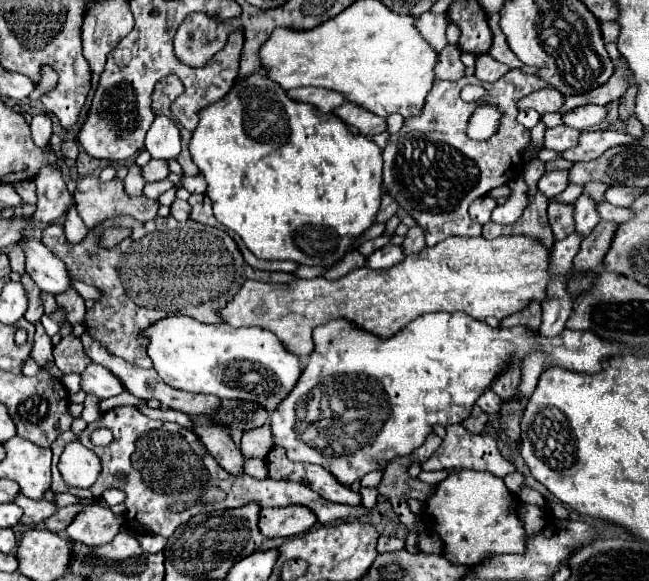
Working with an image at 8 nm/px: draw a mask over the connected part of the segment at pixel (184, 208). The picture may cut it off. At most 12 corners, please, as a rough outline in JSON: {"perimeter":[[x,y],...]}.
{"perimeter":[[175,199],[171,203],[171,217],[187,221],[191,207],[187,201]]}

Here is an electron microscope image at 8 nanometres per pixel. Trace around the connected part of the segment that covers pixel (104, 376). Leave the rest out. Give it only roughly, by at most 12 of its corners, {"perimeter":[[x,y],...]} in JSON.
{"perimeter":[[97,363],[81,373],[85,393],[107,399],[123,393],[123,383]]}

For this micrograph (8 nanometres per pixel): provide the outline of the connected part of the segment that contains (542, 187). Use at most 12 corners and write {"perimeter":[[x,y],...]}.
{"perimeter":[[567,169],[545,173],[539,191],[547,197],[563,193]]}

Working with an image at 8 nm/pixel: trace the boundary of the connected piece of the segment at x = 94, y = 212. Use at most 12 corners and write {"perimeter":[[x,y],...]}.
{"perimeter":[[99,177],[77,183],[73,197],[89,229],[129,215],[155,219],[159,203],[131,199],[123,183]]}

